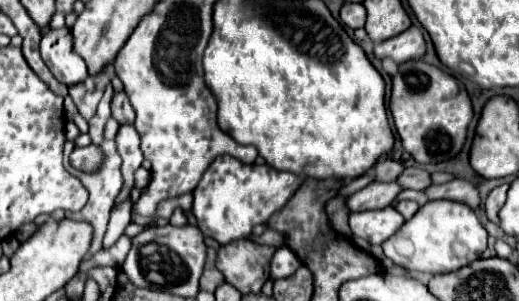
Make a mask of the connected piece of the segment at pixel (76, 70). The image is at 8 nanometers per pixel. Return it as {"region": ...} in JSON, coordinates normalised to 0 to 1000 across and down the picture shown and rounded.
{"region":[[[123,86],[116,100],[96,100],[92,113],[85,113],[77,140],[77,179],[112,272],[143,286],[170,259],[166,213],[158,206],[158,193],[150,193],[150,179],[139,173],[135,93]]]}

